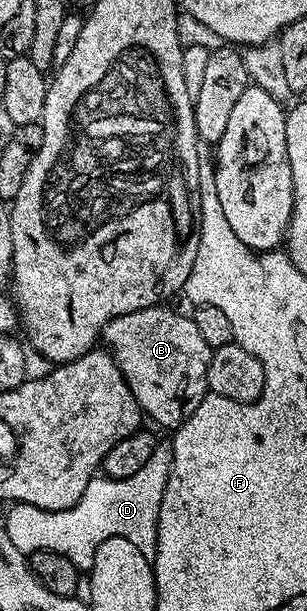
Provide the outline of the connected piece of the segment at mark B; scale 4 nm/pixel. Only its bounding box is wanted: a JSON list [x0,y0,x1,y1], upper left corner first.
[101,305,213,429]

